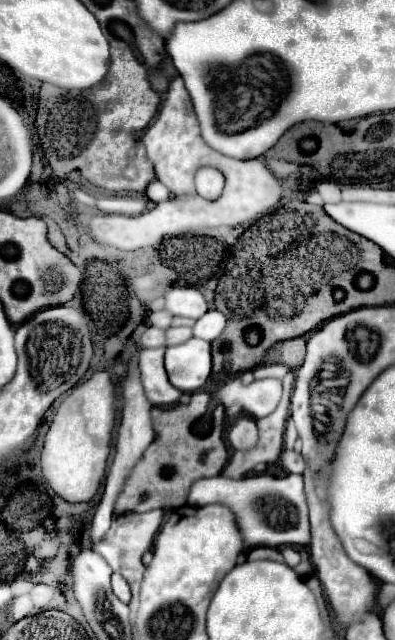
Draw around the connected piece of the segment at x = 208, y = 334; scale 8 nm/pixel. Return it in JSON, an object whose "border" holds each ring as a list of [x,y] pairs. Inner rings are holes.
{"border":[[[212,309],[212,311],[204,313],[204,315],[196,321],[196,325],[194,325],[194,335],[196,335],[198,339],[204,339],[204,341],[214,341],[216,337],[222,335],[224,327],[226,327],[224,315],[220,315],[220,311]]]}

